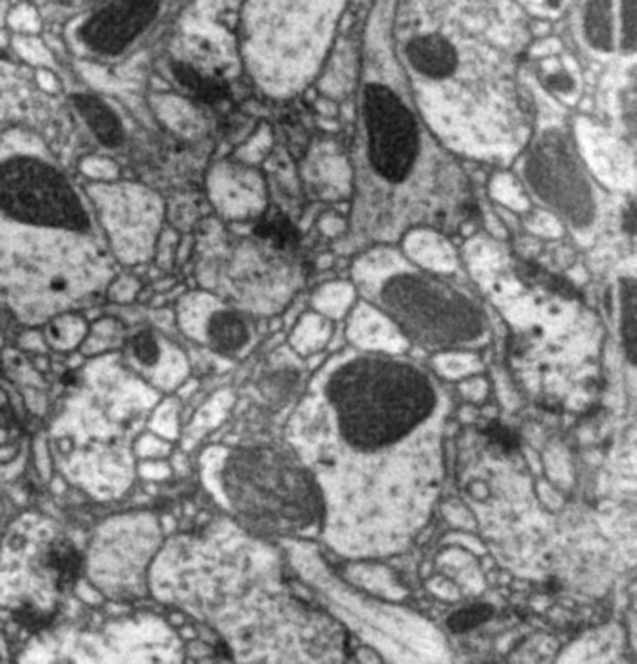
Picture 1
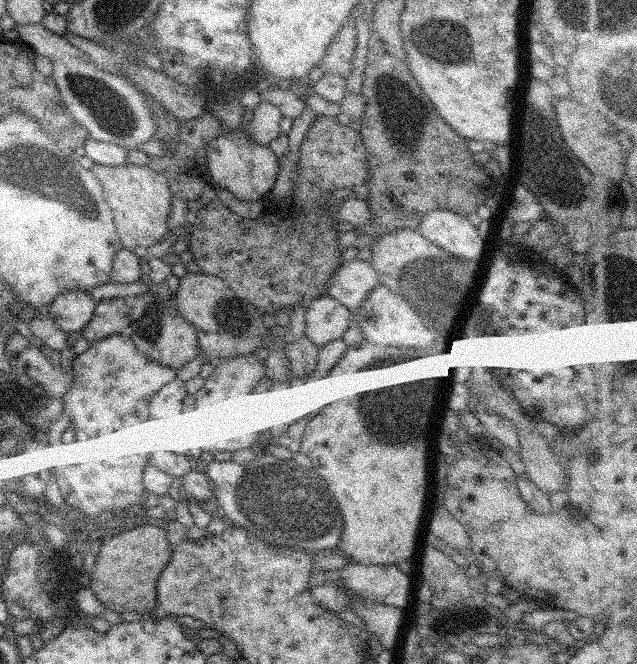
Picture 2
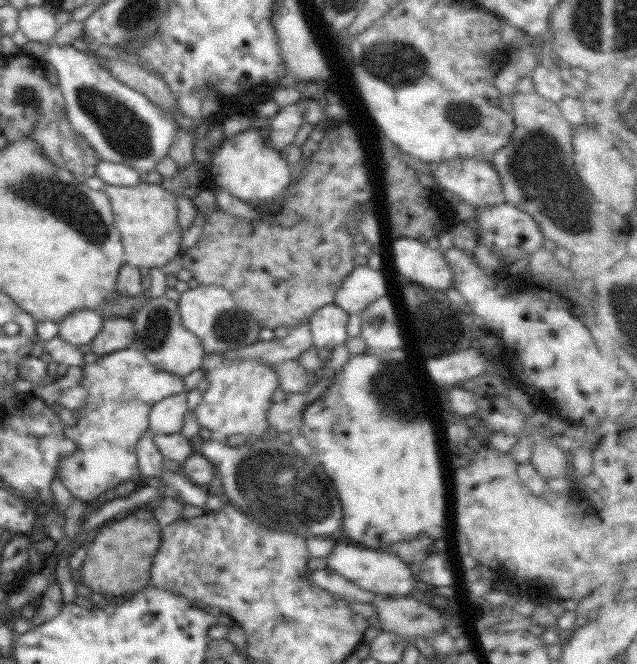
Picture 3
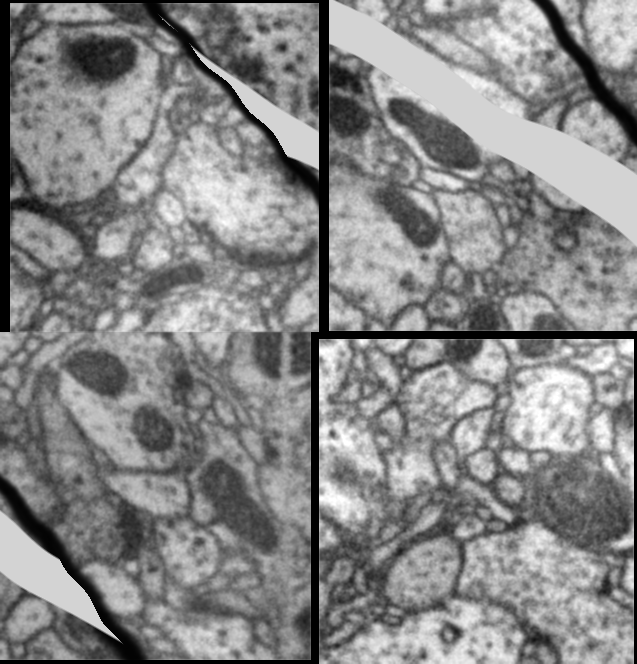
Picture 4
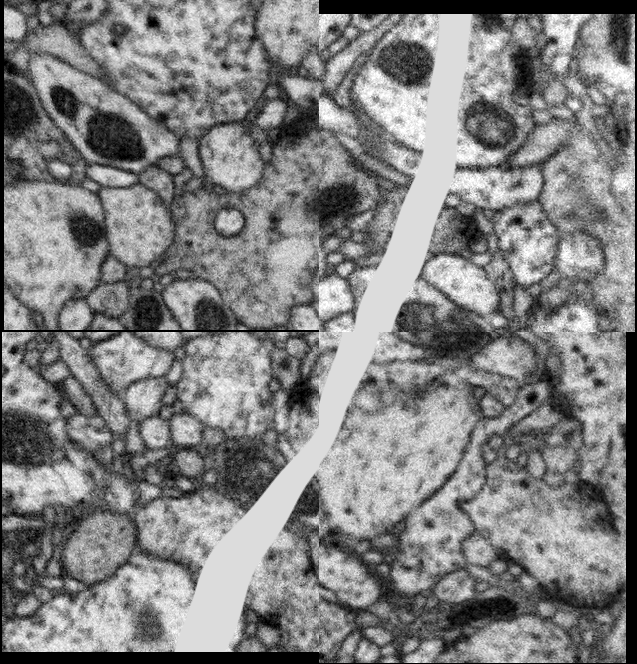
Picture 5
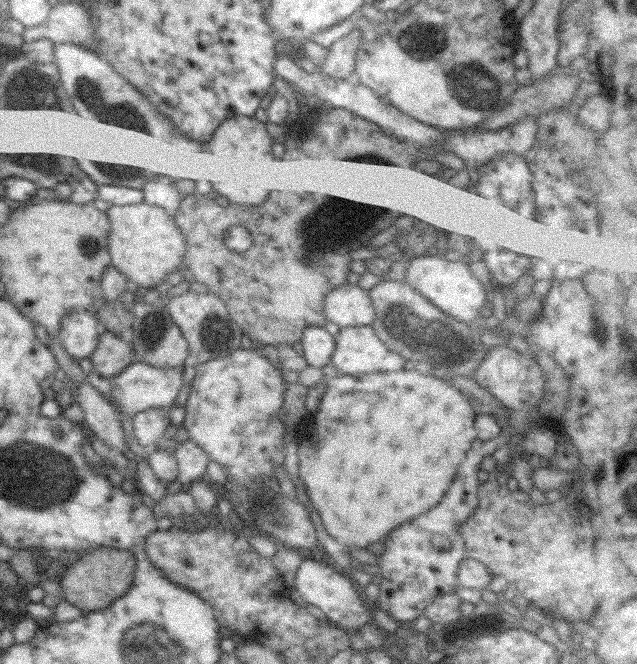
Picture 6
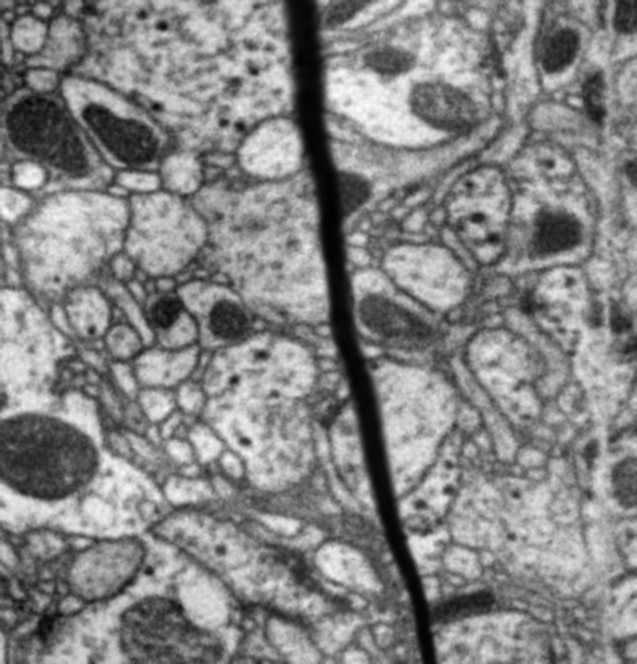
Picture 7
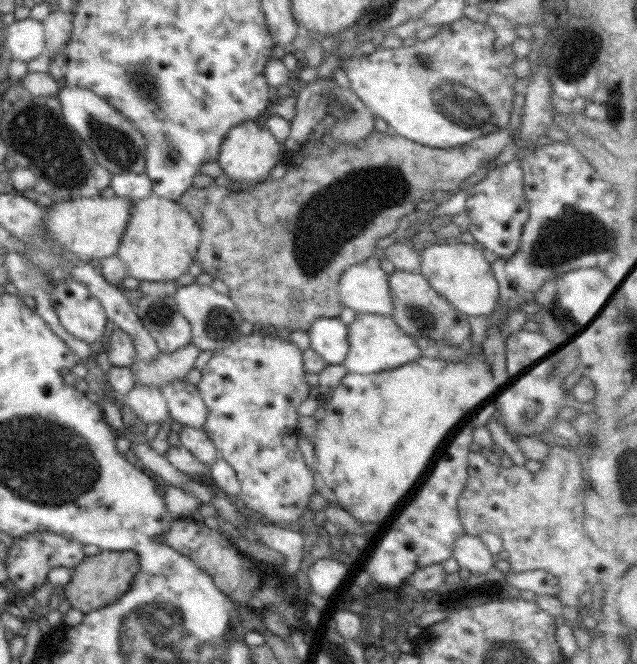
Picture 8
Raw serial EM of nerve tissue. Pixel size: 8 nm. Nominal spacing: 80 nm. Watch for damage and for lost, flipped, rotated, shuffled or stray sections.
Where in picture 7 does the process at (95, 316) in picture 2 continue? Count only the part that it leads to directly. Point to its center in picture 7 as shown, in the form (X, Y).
(123, 343)

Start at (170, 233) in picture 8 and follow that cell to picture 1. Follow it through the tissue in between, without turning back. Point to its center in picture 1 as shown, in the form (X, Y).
(131, 215)

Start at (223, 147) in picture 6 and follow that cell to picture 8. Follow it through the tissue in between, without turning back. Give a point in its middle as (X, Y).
(249, 152)

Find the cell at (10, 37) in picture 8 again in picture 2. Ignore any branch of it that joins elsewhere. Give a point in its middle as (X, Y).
(26, 7)

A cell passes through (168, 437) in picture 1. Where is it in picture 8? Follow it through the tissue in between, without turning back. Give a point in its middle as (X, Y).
(148, 403)

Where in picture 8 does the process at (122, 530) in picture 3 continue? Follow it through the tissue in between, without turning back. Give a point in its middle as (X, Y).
(100, 580)

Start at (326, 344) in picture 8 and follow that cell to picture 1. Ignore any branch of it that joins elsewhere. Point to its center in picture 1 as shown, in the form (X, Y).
(311, 332)

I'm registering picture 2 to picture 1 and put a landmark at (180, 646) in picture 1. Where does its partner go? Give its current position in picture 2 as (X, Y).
(192, 660)

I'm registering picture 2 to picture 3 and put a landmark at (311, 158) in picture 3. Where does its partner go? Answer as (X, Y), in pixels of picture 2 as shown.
(297, 149)

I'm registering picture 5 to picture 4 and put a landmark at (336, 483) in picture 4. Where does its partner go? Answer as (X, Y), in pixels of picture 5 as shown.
(8, 449)

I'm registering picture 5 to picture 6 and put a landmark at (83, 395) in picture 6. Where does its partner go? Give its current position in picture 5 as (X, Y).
(73, 357)

